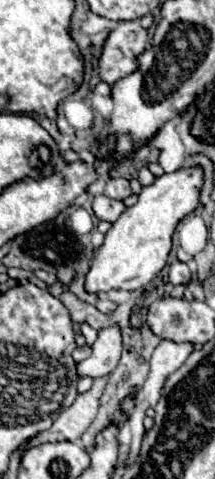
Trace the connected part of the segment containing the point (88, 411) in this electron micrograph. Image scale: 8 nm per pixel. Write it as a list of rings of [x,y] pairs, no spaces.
[[[101,376],[97,380],[93,380],[93,386],[85,392],[79,394],[77,400],[57,416],[57,420],[53,422],[53,426],[41,434],[37,434],[27,448],[31,446],[39,446],[43,442],[61,442],[61,440],[71,440],[75,442],[93,422],[93,418],[97,416],[97,408],[99,408],[99,398],[103,394],[103,388],[107,384],[109,376]]]

